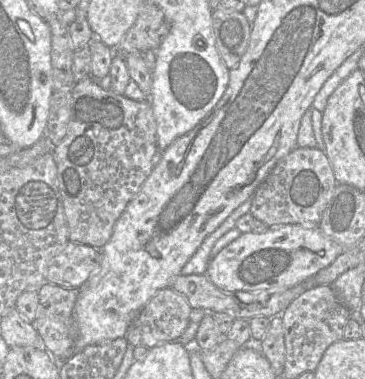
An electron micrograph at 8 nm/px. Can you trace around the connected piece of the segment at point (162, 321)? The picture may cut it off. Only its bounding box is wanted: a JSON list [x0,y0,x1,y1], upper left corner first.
[126,287,192,348]

